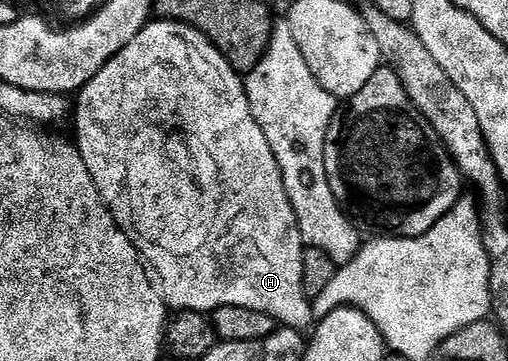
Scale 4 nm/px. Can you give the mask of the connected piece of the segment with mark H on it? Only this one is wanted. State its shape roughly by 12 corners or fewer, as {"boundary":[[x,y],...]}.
{"boundary":[[151,21],[73,138],[167,308],[305,332],[239,72]]}

